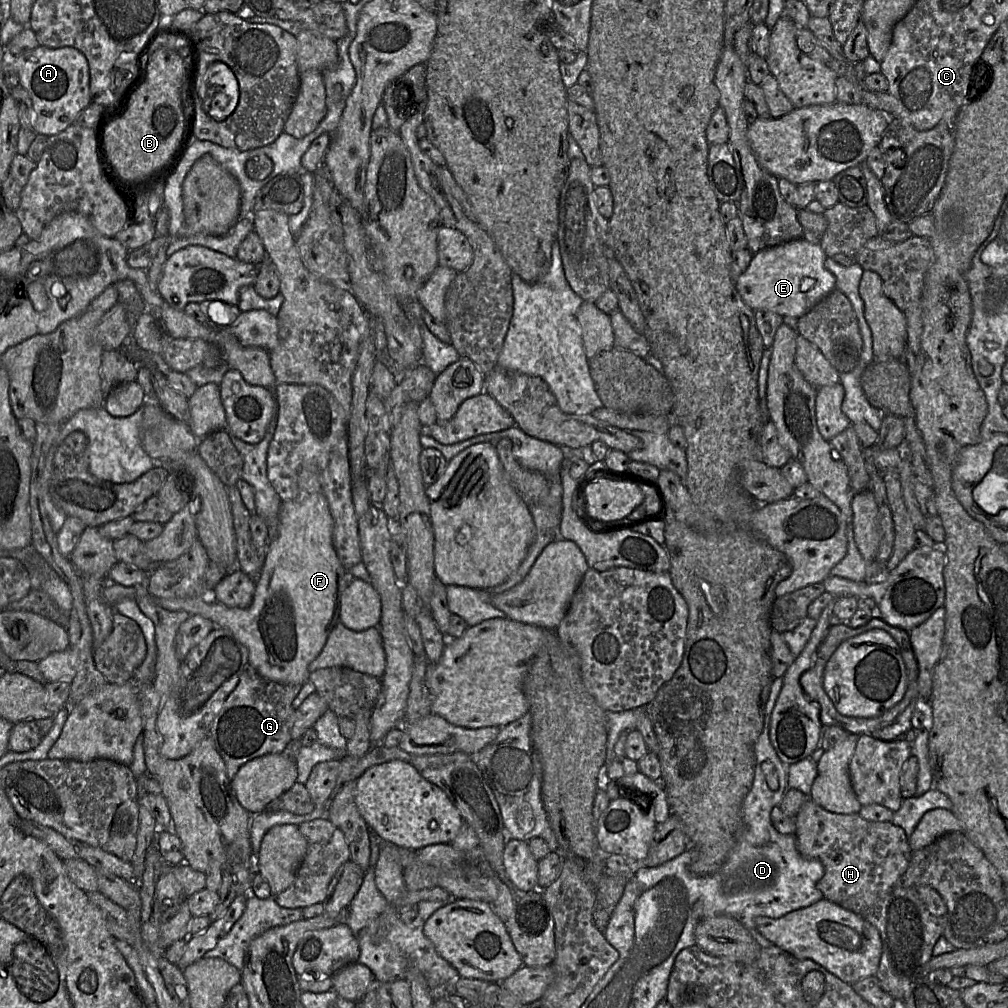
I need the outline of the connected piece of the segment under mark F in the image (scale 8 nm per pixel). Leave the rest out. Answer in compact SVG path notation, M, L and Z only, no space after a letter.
M306 465L302 467L299 476L298 476L298 487L299 487L299 495L291 501L282 501L280 509L279 509L279 532L278 536L271 542L268 543L268 547L266 550L266 556L264 560L264 564L259 575L256 577L256 587L253 596L253 600L250 606L246 608L240 607L226 607L221 603L214 600L212 594L199 596L199 597L189 597L189 598L162 598L154 596L154 602L171 611L176 610L184 610L189 614L189 618L191 615L201 615L210 619L215 627L220 627L224 629L230 630L235 637L248 649L249 656L248 662L249 665L252 666L257 673L265 679L280 682L284 684L301 684L303 685L308 681L310 671L308 669L309 664L320 654L327 638L334 628L334 626L339 622L340 616L340 605L341 605L341 595L346 587L350 584L351 580L354 578L348 570L346 570L339 558L337 556L336 550L333 545L332 533L333 533L333 518L331 516L327 499L322 491L319 476L317 473L317 469L313 465Z

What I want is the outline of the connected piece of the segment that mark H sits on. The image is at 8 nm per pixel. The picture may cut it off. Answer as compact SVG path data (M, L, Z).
M809 797L795 819L797 850L805 858L819 860L824 867L817 889L822 892L824 899L855 913L878 930L882 953L875 977L882 989L895 1001L905 1001L913 985L921 979L920 968L932 958L932 949L943 934L947 907L940 894L930 886L902 888L897 885L897 880L907 870L912 855L904 829L892 822L868 821L858 813L837 814L827 811Z

